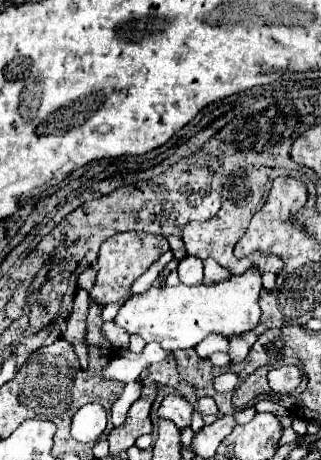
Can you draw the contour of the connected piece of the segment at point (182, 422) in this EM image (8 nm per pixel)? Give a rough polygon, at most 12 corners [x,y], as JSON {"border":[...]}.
{"border":[[182,396],[164,398],[158,414],[180,430],[190,426],[194,406]]}

